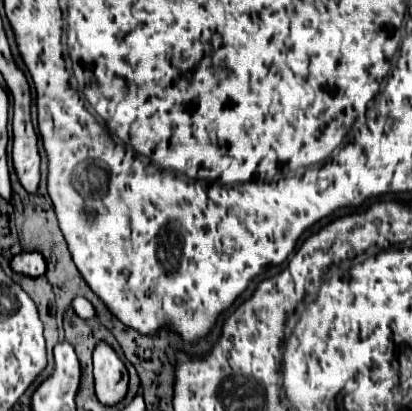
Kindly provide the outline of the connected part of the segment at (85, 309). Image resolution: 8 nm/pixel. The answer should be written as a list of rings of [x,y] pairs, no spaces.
[[[77,297],[77,299],[73,301],[73,309],[75,309],[75,313],[77,313],[79,317],[83,317],[83,319],[93,319],[93,317],[97,317],[97,311],[95,311],[93,303],[87,301],[85,297]]]

